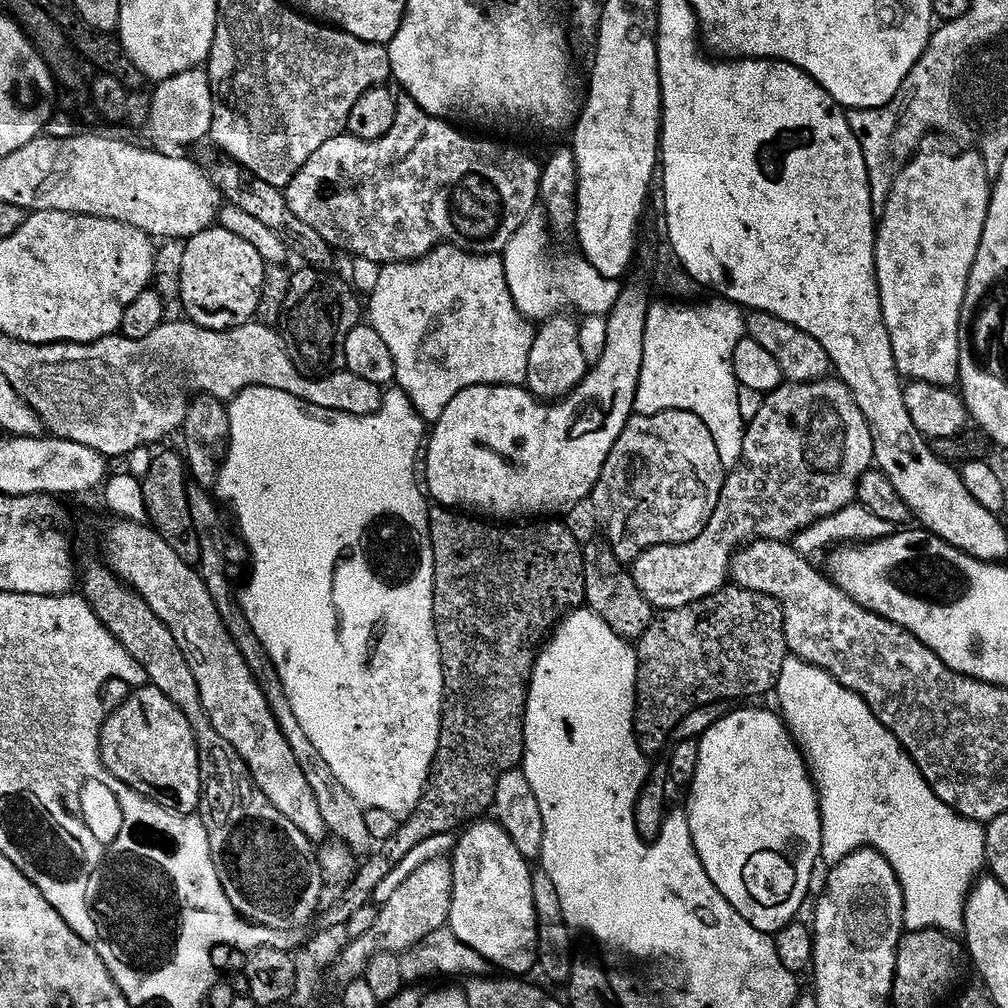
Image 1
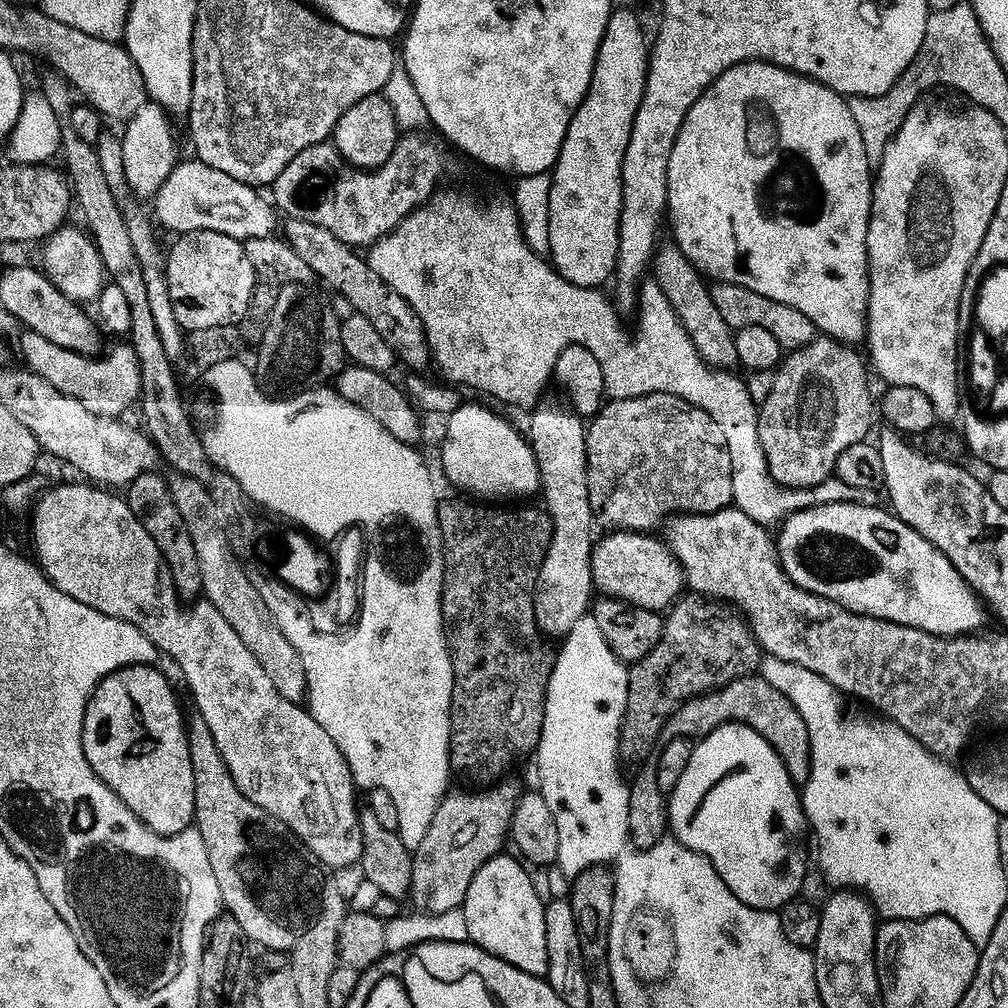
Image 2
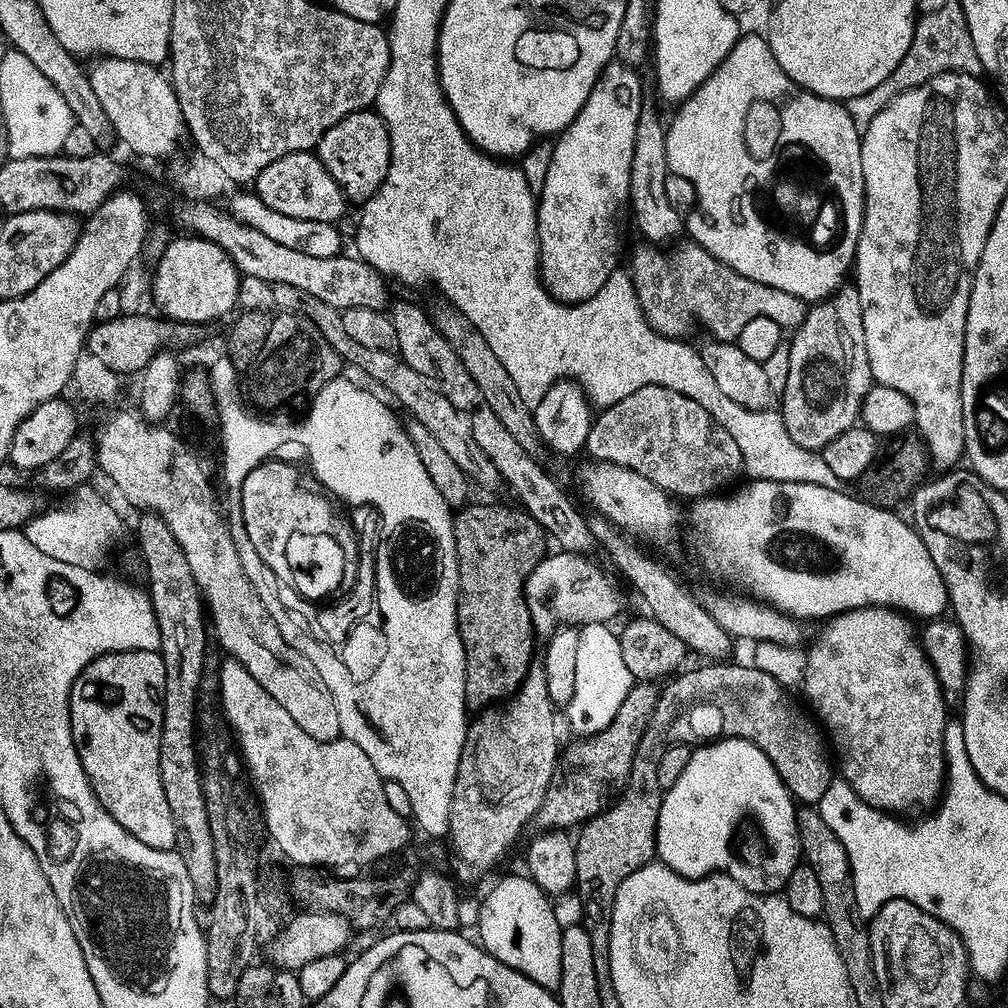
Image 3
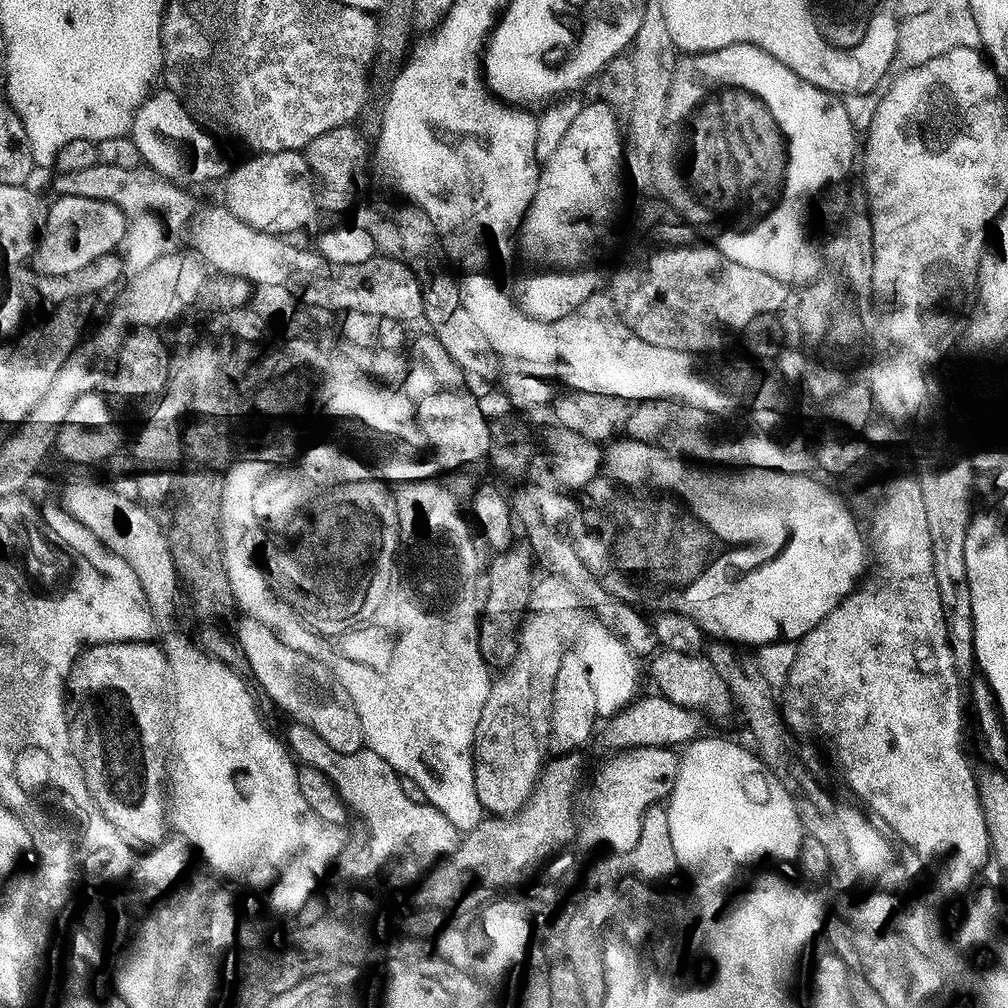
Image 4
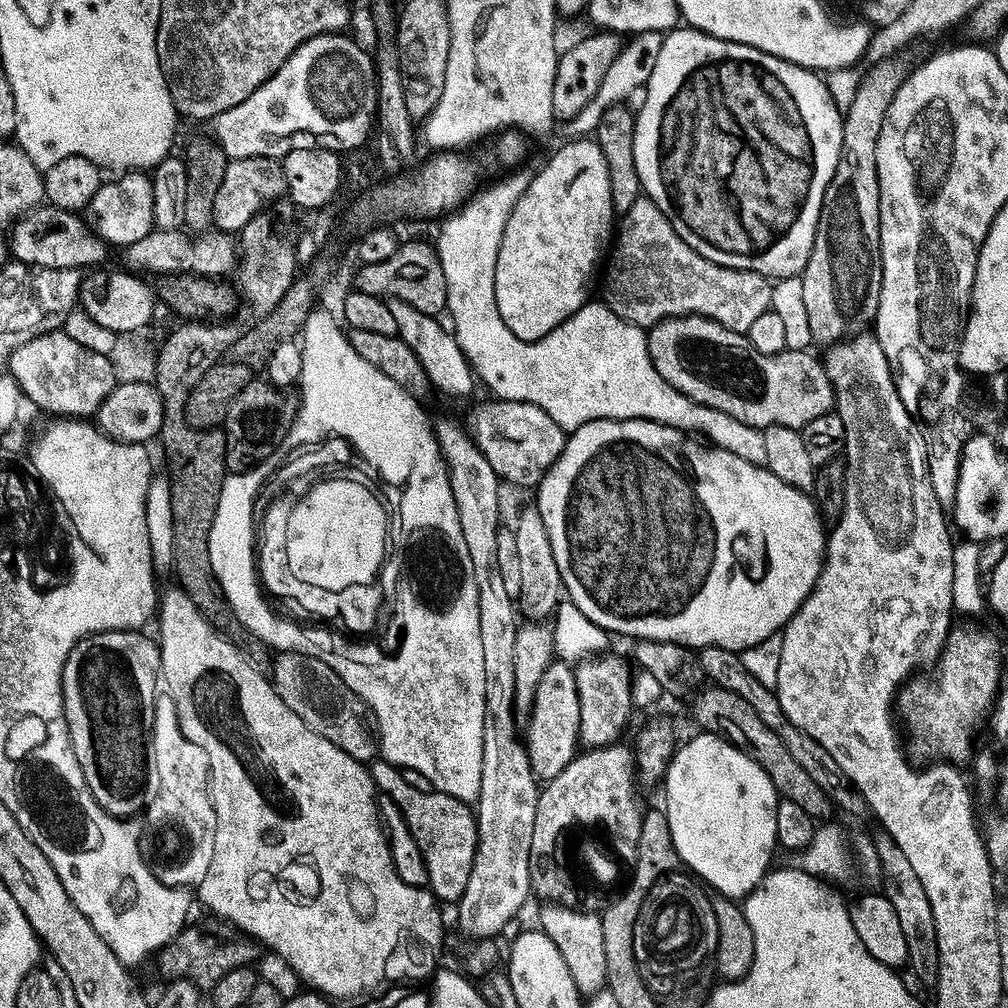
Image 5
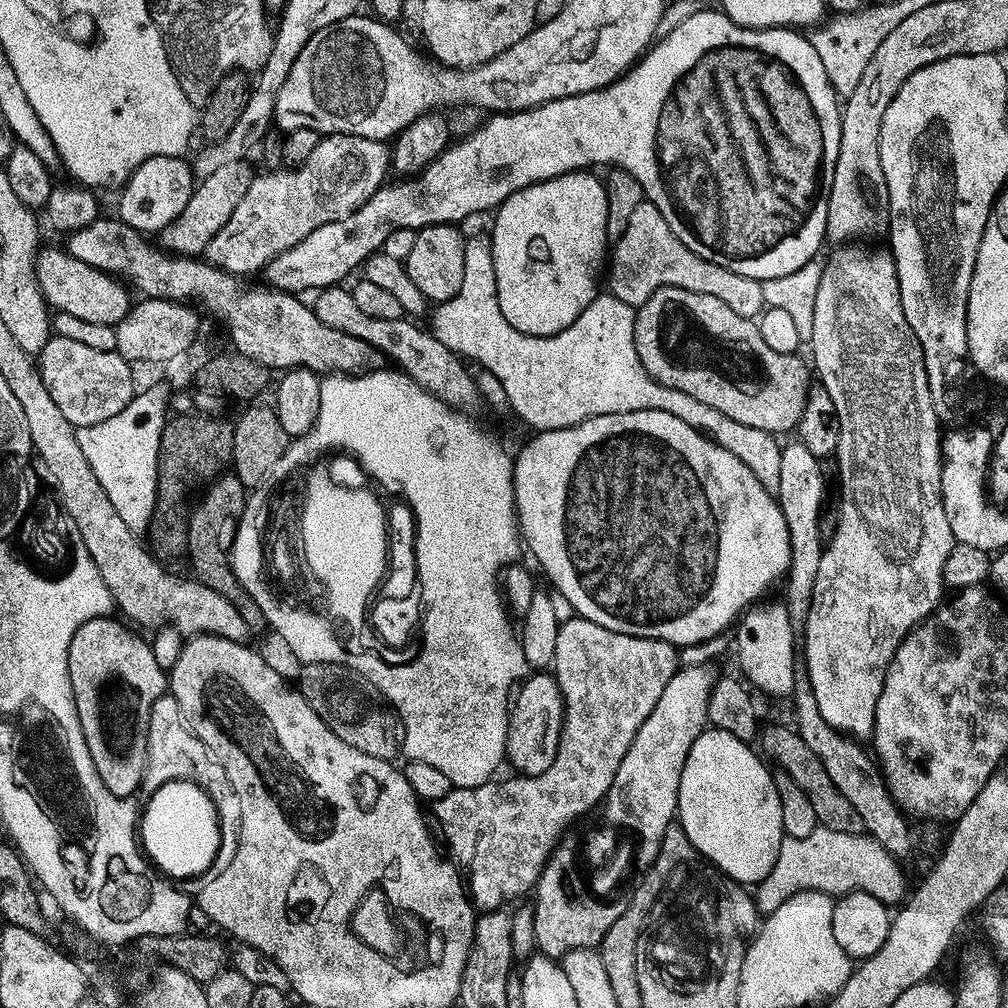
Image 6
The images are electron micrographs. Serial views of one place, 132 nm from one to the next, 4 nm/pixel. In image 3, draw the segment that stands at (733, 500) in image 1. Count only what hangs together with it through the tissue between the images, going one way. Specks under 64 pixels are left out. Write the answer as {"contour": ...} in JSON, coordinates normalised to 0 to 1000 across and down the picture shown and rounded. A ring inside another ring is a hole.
{"contour":[[[834,284],[818,298],[807,301],[800,315],[785,330],[782,341],[784,375],[780,387],[772,394],[772,408],[780,427],[792,442],[805,448],[813,448],[835,427],[843,427],[853,417],[853,404],[867,380],[863,355],[859,351],[859,331],[855,327],[855,300],[847,284]],[[557,546],[550,548],[549,552],[548,549],[541,551],[540,555],[534,558],[534,562],[530,562],[520,582],[523,603],[526,605],[528,621],[533,632],[543,633],[548,630],[548,607],[556,617],[563,621],[607,617],[619,599],[619,591],[611,580],[612,572],[602,563],[599,564],[597,561],[590,560],[586,551]],[[547,595],[548,607],[544,604]]]}

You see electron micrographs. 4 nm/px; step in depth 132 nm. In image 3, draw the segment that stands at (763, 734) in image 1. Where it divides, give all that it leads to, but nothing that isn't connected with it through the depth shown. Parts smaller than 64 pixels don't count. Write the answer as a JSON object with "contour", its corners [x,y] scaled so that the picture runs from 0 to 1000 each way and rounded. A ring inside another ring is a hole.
{"contour":[[[715,732],[693,739],[688,745],[685,756],[681,756],[681,761],[683,761],[683,766],[677,764],[677,769],[673,772],[675,778],[669,776],[669,780],[661,783],[667,787],[667,790],[664,790],[661,785],[658,787],[658,790],[663,793],[663,798],[657,796],[653,808],[653,819],[651,820],[651,849],[654,856],[661,858],[675,869],[680,869],[682,873],[693,873],[696,869],[706,867],[706,857],[726,857],[726,864],[722,868],[730,865],[730,870],[734,869],[734,872],[731,873],[732,876],[738,873],[738,876],[735,877],[737,880],[740,877],[746,877],[746,885],[770,887],[778,883],[781,879],[781,872],[784,871],[784,867],[788,865],[790,858],[795,856],[796,853],[794,834],[790,824],[791,799],[788,797],[786,789],[783,788],[782,781],[776,778],[772,772],[764,752],[760,752],[760,748],[756,748],[756,744],[752,744],[752,740],[748,740],[743,734]],[[738,810],[742,810],[742,815],[749,815],[750,821],[754,821],[754,829],[758,829],[758,837],[714,837],[714,825],[718,825],[718,829],[722,829],[722,825],[726,825],[726,813],[738,813]]]}

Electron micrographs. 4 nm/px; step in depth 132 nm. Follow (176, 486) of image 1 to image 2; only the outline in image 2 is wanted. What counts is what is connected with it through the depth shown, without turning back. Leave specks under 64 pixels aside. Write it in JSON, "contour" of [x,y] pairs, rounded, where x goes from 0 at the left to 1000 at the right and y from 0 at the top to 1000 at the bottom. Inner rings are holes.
{"contour":[[[152,466],[133,474],[133,478],[126,481],[125,495],[129,506],[133,506],[135,513],[143,518],[149,534],[153,534],[153,538],[173,573],[173,581],[180,595],[190,597],[202,586],[200,562],[196,562],[196,546],[192,542],[192,534],[188,534],[188,526],[181,514],[181,510],[177,510],[177,502],[171,493],[168,477],[162,476],[157,469],[158,467]]]}

